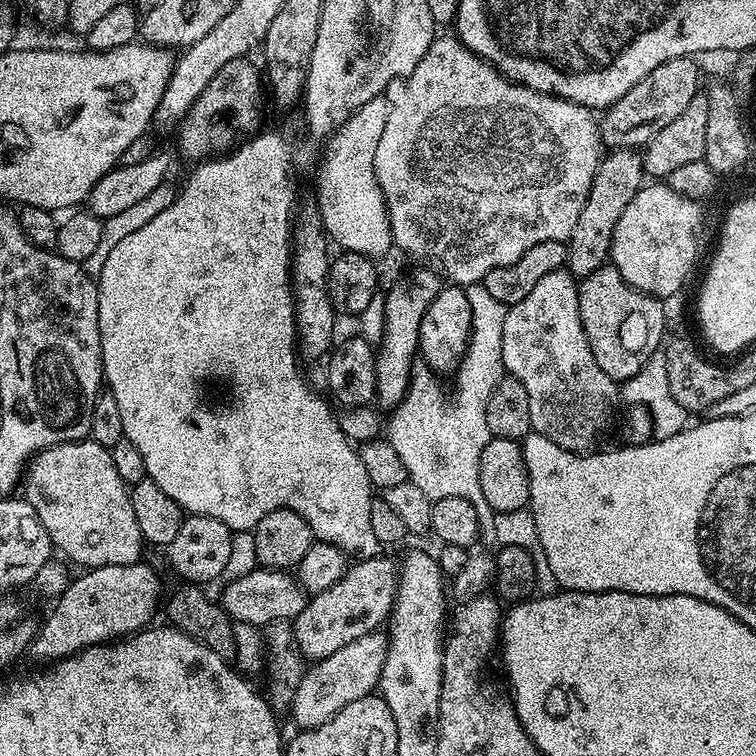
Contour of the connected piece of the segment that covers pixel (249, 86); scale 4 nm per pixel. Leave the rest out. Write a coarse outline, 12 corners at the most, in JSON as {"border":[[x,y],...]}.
{"border":[[226,62],[175,133],[203,162],[261,131],[261,69]]}

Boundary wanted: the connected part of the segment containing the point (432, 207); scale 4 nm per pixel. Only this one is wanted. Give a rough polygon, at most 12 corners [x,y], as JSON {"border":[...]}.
{"border":[[452,34],[388,84],[393,245],[449,285],[567,241],[593,109]]}

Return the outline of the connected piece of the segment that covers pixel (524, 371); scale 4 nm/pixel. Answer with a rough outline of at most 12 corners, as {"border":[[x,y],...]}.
{"border":[[559,268],[508,308],[505,373],[533,432],[599,445],[622,392]]}

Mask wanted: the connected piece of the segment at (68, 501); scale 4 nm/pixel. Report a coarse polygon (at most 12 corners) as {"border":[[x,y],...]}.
{"border":[[42,449],[23,499],[53,545],[90,569],[146,541],[111,451]]}

